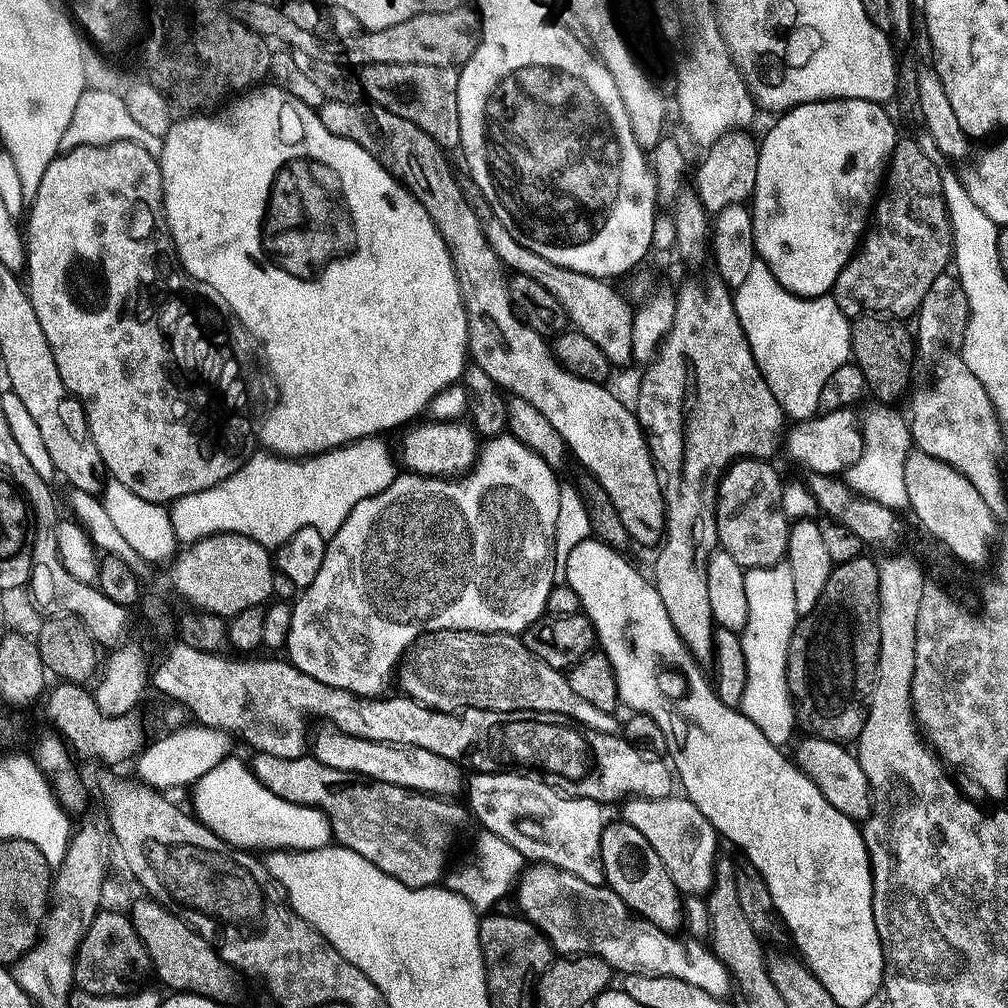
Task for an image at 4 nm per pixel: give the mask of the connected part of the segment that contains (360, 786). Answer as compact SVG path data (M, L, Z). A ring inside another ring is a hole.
M257 755L256 761L251 761L250 767L256 777L278 798L286 798L286 802L294 802L298 806L316 808L326 818L332 827L335 843L342 848L354 850L354 854L362 854L366 862L378 866L390 878L402 882L402 886L411 888L434 888L445 879L449 871L448 859L452 856L452 847L464 828L464 823L470 820L469 813L459 808L456 802L445 802L437 796L424 795L403 789L402 786L386 785L370 780L358 773L346 773L343 770L330 769L322 762L313 758L289 758L287 756Z

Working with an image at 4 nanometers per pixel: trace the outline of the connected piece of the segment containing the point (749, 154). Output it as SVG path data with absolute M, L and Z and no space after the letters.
M741 130L723 136L715 146L707 149L705 156L708 157L705 160L703 157L695 169L694 191L709 214L719 214L735 204L747 205L755 197L761 145L748 135L752 134Z

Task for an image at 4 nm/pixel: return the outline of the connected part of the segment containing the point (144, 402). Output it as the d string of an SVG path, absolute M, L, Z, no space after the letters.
M122 141L120 144L106 145L104 147L86 147L74 149L72 152L61 154L56 157L55 162L46 170L42 178L42 186L38 186L38 194L30 202L30 211L27 213L28 230L26 226L26 291L32 298L32 305L38 314L38 322L42 324L42 330L46 334L46 342L50 342L50 350L57 363L58 370L62 376L62 382L67 386L69 393L75 396L84 406L84 413L88 415L88 435L91 436L94 446L98 446L103 467L117 480L121 489L127 490L131 495L142 498L151 504L162 504L171 506L176 501L186 498L195 492L205 492L208 489L220 485L220 476L208 476L208 472L200 472L196 468L196 460L200 460L201 445L191 441L191 432L176 432L176 424L168 424L164 420L164 404L162 393L164 393L164 380L160 371L162 362L159 355L154 354L154 332L143 328L136 321L132 312L124 313L132 303L140 296L144 288L144 279L148 272L144 269L144 260L155 261L158 256L157 246L162 242L164 236L169 235L168 225L165 223L163 174L160 169L159 159L151 157L143 149L142 145Z

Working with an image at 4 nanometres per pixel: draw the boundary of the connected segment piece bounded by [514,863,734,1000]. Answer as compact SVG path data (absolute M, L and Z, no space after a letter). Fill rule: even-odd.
M533 863L521 875L518 887L514 892L514 899L520 903L519 915L531 922L542 933L553 949L561 957L570 956L597 956L609 964L613 970L624 976L657 976L658 978L678 978L678 982L690 982L690 986L698 986L706 990L714 998L723 1000L731 997L734 992L734 981L728 972L727 966L716 957L716 953L704 948L700 944L683 944L679 935L664 932L654 926L649 920L642 920L636 913L631 912L618 898L618 894L607 886L590 885L567 873L566 870L555 868L552 865Z

